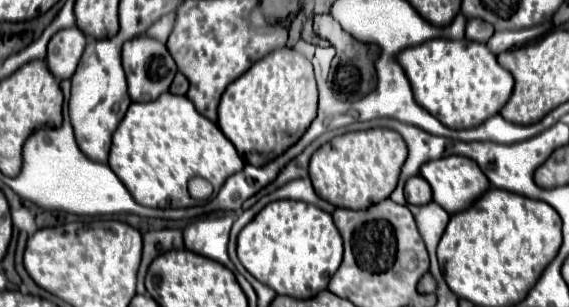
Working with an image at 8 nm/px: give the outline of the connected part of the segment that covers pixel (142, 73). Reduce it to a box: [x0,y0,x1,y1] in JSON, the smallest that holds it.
[121,35,177,101]

